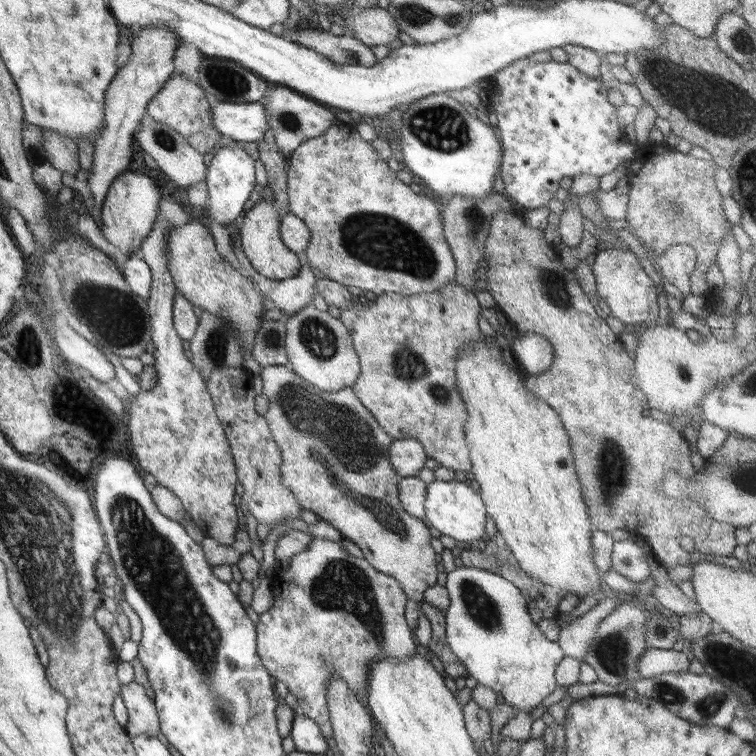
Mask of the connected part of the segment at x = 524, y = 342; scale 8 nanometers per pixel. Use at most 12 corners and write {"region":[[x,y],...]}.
{"region":[[520,334],[510,351],[527,374],[553,362],[545,338]]}

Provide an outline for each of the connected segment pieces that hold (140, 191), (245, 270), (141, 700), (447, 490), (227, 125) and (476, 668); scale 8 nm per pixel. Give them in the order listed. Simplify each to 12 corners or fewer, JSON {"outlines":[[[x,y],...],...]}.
{"outlines":[[[117,175],[100,208],[100,232],[126,258],[138,254],[159,208],[159,188]],[[236,221],[223,226],[240,273],[283,320],[311,304],[318,274],[302,261],[293,278],[265,278],[242,253]],[[121,685],[130,739],[157,736],[158,716],[143,687]],[[467,482],[426,486],[423,520],[480,545],[487,515]],[[263,101],[217,102],[210,122],[233,142],[257,142],[269,129]],[[446,574],[447,646],[476,684],[531,712],[564,656],[520,591]]]}

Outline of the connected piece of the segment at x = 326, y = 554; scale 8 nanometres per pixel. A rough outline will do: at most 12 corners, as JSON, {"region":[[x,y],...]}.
{"region":[[339,543],[274,570],[256,653],[326,740],[331,675],[417,644],[407,598]]}

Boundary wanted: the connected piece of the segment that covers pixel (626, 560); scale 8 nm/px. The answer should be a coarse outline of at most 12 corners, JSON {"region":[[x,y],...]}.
{"region":[[613,541],[611,570],[635,583],[649,578],[635,541]]}

